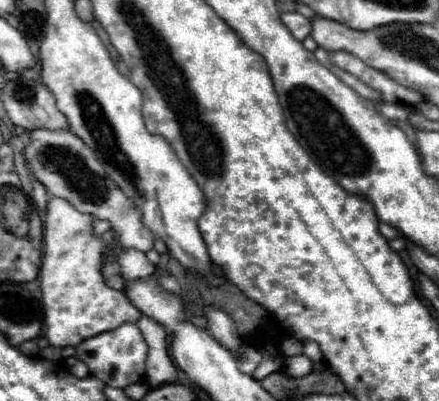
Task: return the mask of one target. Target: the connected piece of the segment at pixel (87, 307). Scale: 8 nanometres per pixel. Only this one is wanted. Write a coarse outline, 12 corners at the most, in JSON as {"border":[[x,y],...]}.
{"border":[[51,198],[41,292],[51,346],[137,322],[101,276],[111,232]]}

